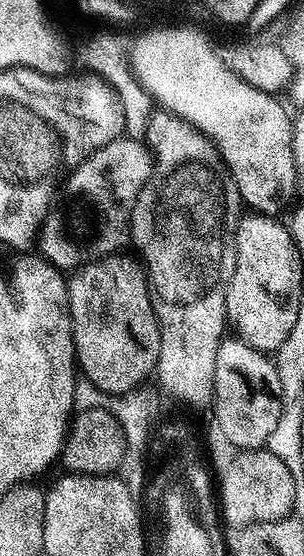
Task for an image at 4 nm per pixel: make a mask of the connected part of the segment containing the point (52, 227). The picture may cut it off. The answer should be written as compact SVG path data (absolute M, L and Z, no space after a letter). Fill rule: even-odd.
M118 137L97 151L91 152L82 163L78 163L64 176L65 188L62 191L60 188L59 202L55 210L50 209L46 212L45 219L41 222L39 234L35 239L36 246L38 248L41 246L39 248L41 258L46 259L51 266L62 273L72 273L88 263L124 252L125 246L128 248L131 243L129 225L133 221L133 206L152 172L153 154L140 139Z

